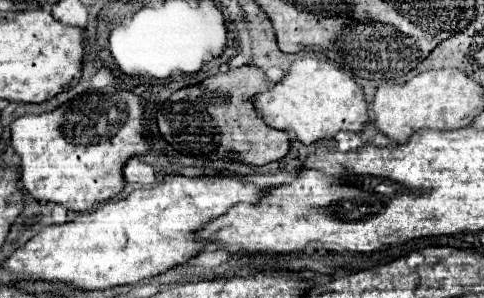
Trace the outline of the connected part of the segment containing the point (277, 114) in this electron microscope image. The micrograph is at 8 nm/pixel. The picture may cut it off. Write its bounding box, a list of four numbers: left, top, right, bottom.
[254,57,370,145]

